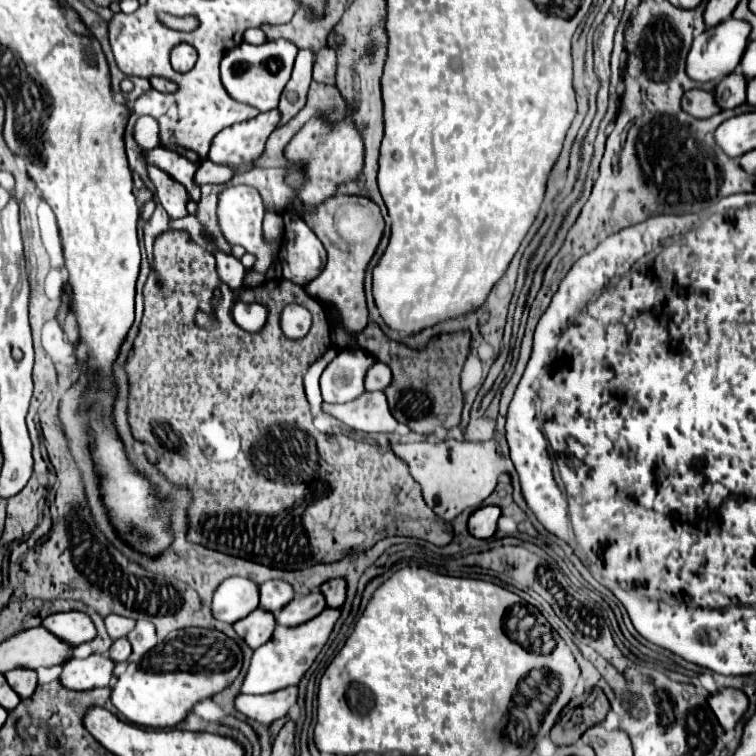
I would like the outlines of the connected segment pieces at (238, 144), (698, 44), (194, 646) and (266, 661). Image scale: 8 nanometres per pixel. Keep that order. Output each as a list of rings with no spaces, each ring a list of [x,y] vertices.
[[[275,108],[221,130],[213,138],[207,158],[225,166],[241,166],[257,160],[265,148],[265,140],[277,128],[279,120],[281,112]]]
[[[729,18],[721,24],[717,24],[715,28],[707,28],[703,34],[699,34],[693,40],[693,46],[691,46],[689,56],[687,56],[687,68],[685,70],[689,72],[689,78],[695,82],[711,82],[711,80],[719,82],[721,78],[733,74],[733,70],[737,68],[737,64],[741,60],[741,54],[745,52],[749,30],[751,28],[747,22]]]
[[[183,628],[171,632],[139,662],[131,662],[111,690],[111,702],[129,722],[147,728],[173,728],[201,700],[229,686],[241,670],[241,650],[223,632]]]
[[[325,608],[317,618],[309,620],[301,626],[295,626],[295,628],[277,626],[271,640],[267,640],[263,646],[259,646],[253,652],[249,670],[247,670],[243,686],[241,686],[241,694],[269,694],[269,692],[275,692],[275,690],[281,690],[287,686],[297,686],[301,676],[307,672],[307,668],[313,664],[313,660],[325,646],[339,614],[341,614],[339,610]]]

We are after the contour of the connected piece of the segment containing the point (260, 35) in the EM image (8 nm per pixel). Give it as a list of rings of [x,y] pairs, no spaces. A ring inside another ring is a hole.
[[[249,28],[245,32],[245,42],[249,42],[249,44],[265,44],[267,36],[265,36],[265,32],[261,28]]]

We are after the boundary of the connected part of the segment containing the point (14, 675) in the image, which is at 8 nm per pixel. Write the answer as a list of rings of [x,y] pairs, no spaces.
[[[17,668],[17,670],[9,670],[5,674],[9,686],[21,696],[21,698],[29,698],[35,688],[37,688],[37,674],[35,670],[25,670],[25,668]]]

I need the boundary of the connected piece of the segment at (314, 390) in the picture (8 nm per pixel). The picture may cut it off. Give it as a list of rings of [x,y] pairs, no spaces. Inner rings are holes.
[[[329,348],[321,358],[317,358],[311,366],[309,366],[309,370],[305,372],[305,394],[307,394],[307,400],[309,400],[309,404],[311,404],[311,408],[313,410],[319,410],[319,406],[323,404],[323,398],[321,398],[321,392],[319,392],[319,376],[321,376],[321,372],[325,370],[325,366],[327,366],[327,362],[337,354],[339,350],[337,348]]]

